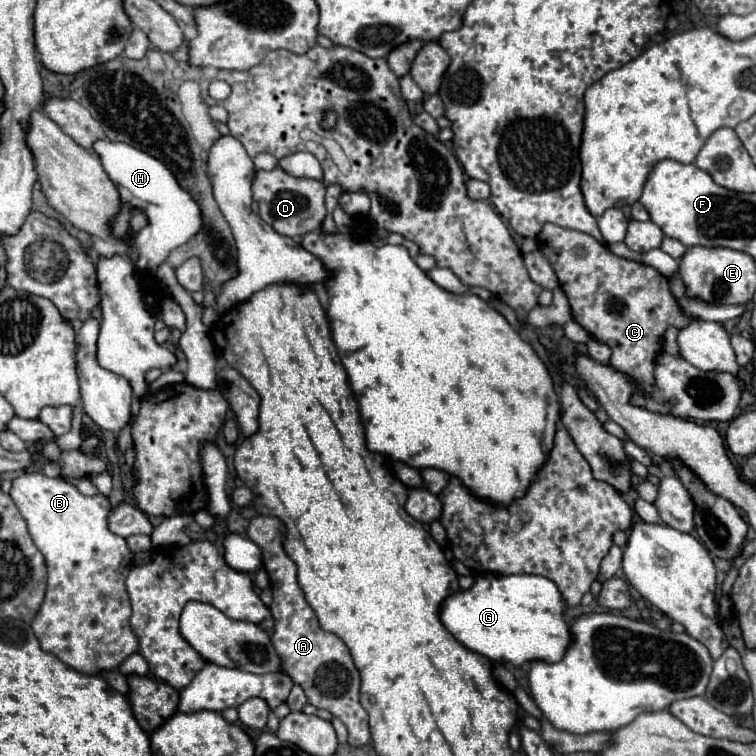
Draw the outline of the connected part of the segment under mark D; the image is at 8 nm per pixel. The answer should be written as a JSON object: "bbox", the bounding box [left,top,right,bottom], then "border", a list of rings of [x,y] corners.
{"bbox":[252,168,326,238],"border":[[[274,168],[270,172],[258,170],[252,190],[254,190],[254,200],[260,204],[260,218],[282,236],[296,238],[314,232],[322,226],[326,218],[326,206],[324,206],[326,186],[322,182],[308,178],[294,178],[284,170]]]}

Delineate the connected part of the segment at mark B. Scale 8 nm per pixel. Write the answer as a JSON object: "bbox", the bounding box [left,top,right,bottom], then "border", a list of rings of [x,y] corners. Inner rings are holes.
{"bbox":[10,472,138,674],"border":[[[24,472],[22,476],[14,478],[14,480],[12,480],[12,488],[10,488],[10,498],[12,498],[14,504],[18,506],[22,518],[26,520],[28,532],[30,532],[30,536],[32,536],[36,548],[38,548],[38,550],[44,554],[44,558],[46,558],[48,588],[46,588],[44,602],[42,602],[42,606],[40,606],[40,610],[38,610],[38,616],[34,616],[34,620],[32,620],[32,630],[34,630],[36,638],[40,640],[42,650],[46,650],[46,652],[58,656],[64,664],[68,664],[68,666],[72,666],[74,670],[84,672],[84,674],[98,674],[100,670],[114,670],[114,668],[118,668],[130,654],[138,652],[138,638],[136,638],[136,634],[134,634],[132,628],[130,628],[130,600],[128,600],[128,592],[126,592],[126,584],[124,584],[124,582],[126,582],[126,576],[128,576],[128,572],[130,572],[130,568],[132,568],[134,554],[132,554],[130,548],[126,546],[126,540],[124,540],[124,538],[120,538],[120,536],[116,536],[116,534],[112,534],[112,532],[108,530],[106,518],[108,518],[110,508],[112,508],[110,502],[108,502],[108,498],[102,496],[102,494],[84,496],[84,494],[78,492],[78,488],[76,488],[74,484],[66,482],[64,478],[48,478],[48,476],[40,474],[40,472]]]}

